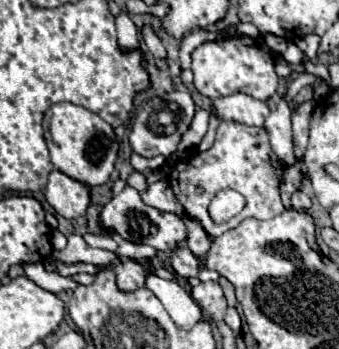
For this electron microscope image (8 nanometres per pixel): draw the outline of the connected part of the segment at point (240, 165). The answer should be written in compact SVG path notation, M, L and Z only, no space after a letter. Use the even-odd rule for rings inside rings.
M223 120L217 126L217 136L209 150L189 156L187 160L179 160L169 174L169 184L175 192L175 198L183 204L185 214L197 220L209 236L221 236L223 232L235 228L241 220L249 216L257 220L271 220L273 216L281 214L285 208L279 196L279 182L281 182L281 164L277 162L269 146L269 136L265 128L245 126L231 120ZM219 188L233 188L239 194L245 194L247 200L243 212L225 224L213 222L207 212L207 206L211 198L219 192Z

